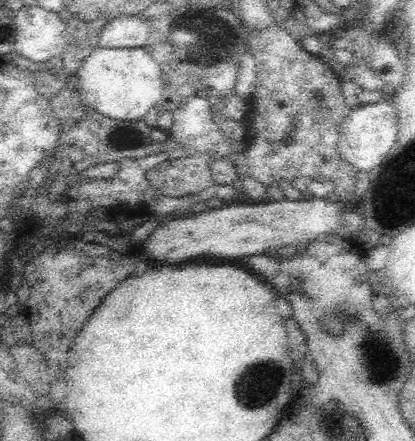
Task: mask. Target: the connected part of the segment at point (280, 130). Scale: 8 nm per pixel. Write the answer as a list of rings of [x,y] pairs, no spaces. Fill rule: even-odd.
[[[277,23],[263,29],[250,30],[249,33],[247,33],[247,51],[255,56],[255,70],[257,70],[257,75],[255,75],[255,91],[253,91],[253,95],[246,100],[247,109],[245,119],[247,119],[247,129],[245,129],[243,139],[246,147],[244,151],[236,151],[227,168],[239,171],[239,173],[242,173],[244,176],[251,176],[252,179],[268,187],[271,185],[282,185],[289,191],[293,181],[298,178],[305,178],[307,180],[318,178],[329,179],[334,184],[335,198],[340,202],[351,205],[351,201],[355,199],[355,193],[353,193],[353,189],[355,189],[355,179],[357,179],[357,175],[363,174],[358,169],[355,169],[355,167],[351,167],[351,164],[345,161],[341,157],[341,154],[339,154],[339,133],[341,133],[341,125],[343,125],[343,121],[349,117],[349,113],[351,113],[351,109],[353,108],[346,102],[345,96],[343,95],[343,84],[338,68],[322,54],[312,54],[307,51],[303,48],[300,38],[296,37],[292,32],[283,29],[282,26]]]

